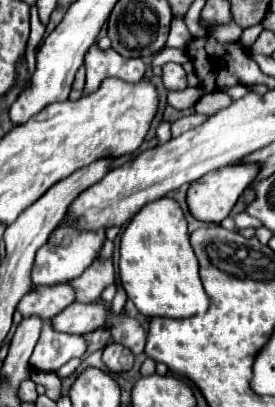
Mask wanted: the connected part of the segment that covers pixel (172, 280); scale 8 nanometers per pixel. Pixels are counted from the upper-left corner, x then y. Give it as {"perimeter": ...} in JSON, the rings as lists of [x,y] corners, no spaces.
{"perimeter":[[[165,196],[145,204],[123,228],[119,246],[119,278],[127,298],[147,318],[189,318],[209,308],[209,298],[199,280],[199,264],[189,244],[187,220],[177,200]]]}

